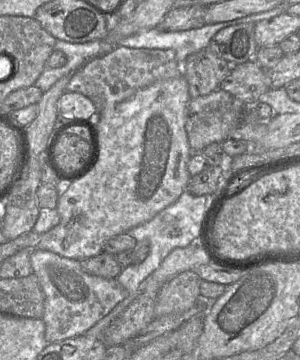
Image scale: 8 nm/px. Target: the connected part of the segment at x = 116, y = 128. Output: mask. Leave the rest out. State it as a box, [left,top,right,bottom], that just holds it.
[38,75,194,260]

